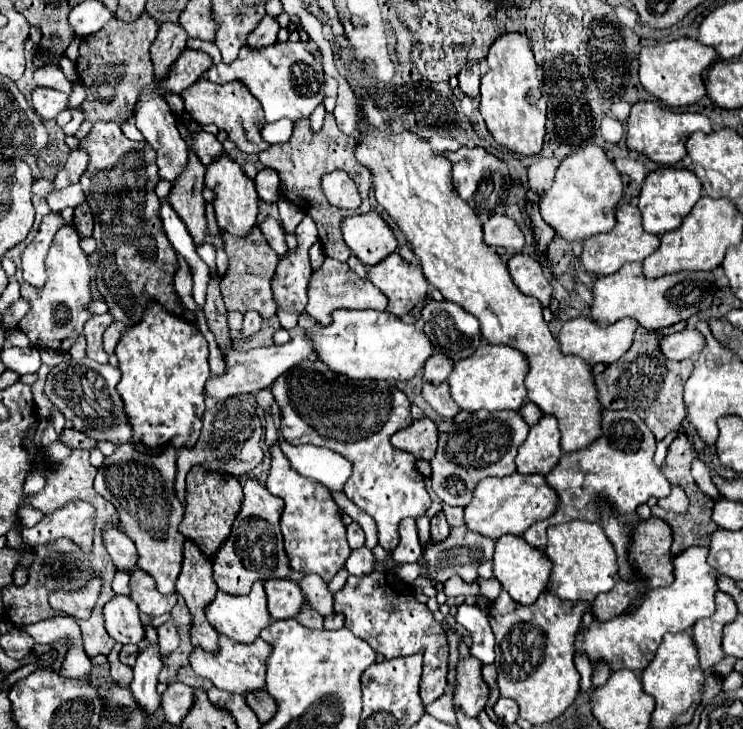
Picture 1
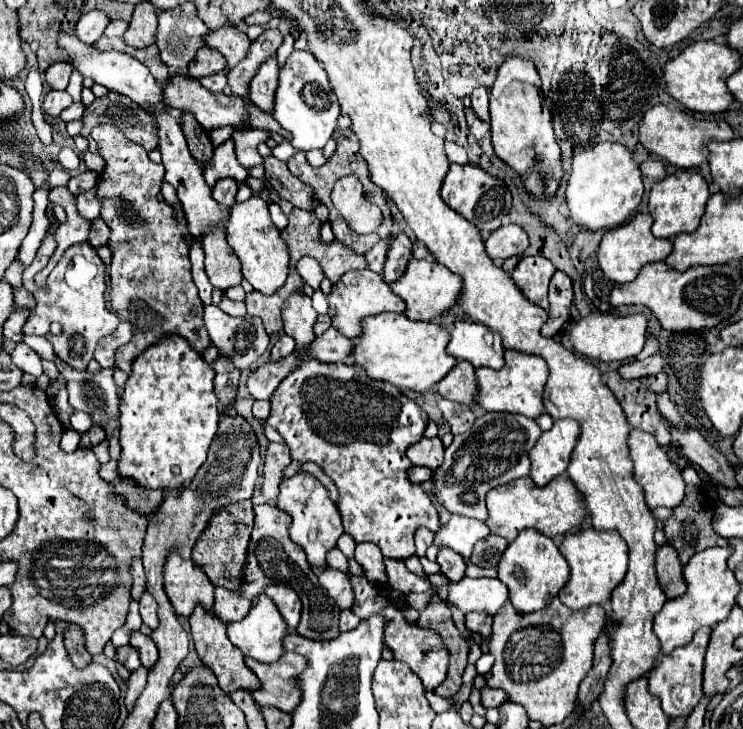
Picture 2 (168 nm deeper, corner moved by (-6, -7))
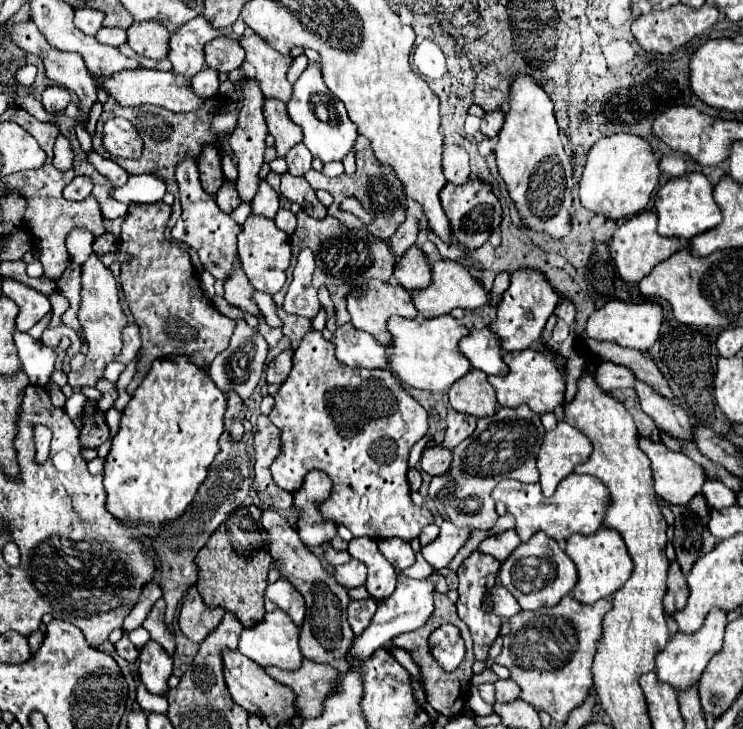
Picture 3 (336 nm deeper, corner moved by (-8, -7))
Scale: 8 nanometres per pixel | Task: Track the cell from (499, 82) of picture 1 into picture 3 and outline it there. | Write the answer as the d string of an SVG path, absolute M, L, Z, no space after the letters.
M518 75L512 83L510 111L498 135L494 155L498 173L506 181L508 195L514 201L522 223L532 231L548 233L556 241L564 239L572 229L572 165L560 141L554 105L546 91L530 77Z

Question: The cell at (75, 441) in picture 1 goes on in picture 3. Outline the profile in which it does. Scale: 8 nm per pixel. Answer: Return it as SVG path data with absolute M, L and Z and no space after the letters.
M84 411L82 421L84 421L84 427L80 429L80 445L82 447L98 449L104 441L110 439L110 427L102 413L92 415L90 411Z

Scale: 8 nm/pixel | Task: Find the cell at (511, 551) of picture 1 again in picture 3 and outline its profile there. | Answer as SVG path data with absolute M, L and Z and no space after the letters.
M542 531L534 533L530 541L518 545L518 549L502 563L498 577L500 577L500 583L518 599L522 609L528 609L528 611L558 605L558 601L564 595L568 595L578 581L576 565L558 547L558 543Z

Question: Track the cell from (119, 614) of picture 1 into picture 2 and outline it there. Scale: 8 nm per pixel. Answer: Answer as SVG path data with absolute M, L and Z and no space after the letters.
M134 631L134 633L130 635L130 645L138 649L144 667L150 669L150 667L156 663L158 651L156 651L156 645L152 643L152 639L150 639L148 635L144 635L144 633L140 633L140 631Z

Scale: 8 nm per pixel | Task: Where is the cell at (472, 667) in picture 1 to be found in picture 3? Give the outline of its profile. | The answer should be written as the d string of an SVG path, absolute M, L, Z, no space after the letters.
M498 679L496 683L496 701L516 701L520 697L520 687L512 679Z

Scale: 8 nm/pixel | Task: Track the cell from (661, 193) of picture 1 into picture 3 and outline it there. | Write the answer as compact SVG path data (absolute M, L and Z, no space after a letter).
M686 173L682 177L670 179L664 187L660 187L656 193L656 211L658 233L666 237L692 239L722 223L722 211L712 197L712 183L702 173Z

